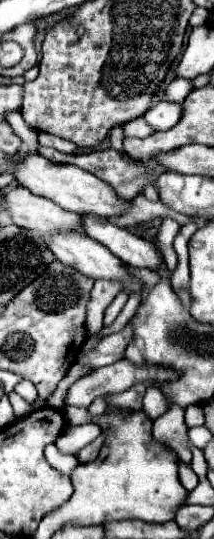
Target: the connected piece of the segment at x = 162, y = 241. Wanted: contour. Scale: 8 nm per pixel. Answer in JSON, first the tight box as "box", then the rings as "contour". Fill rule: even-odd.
{"box":[158,217,180,271],"contour":[[[170,217],[162,219],[162,225],[158,229],[158,247],[160,247],[162,255],[164,255],[164,261],[166,261],[170,271],[176,269],[176,253],[174,253],[172,241],[174,241],[178,231],[180,231],[180,225],[174,219],[170,219]]]}

